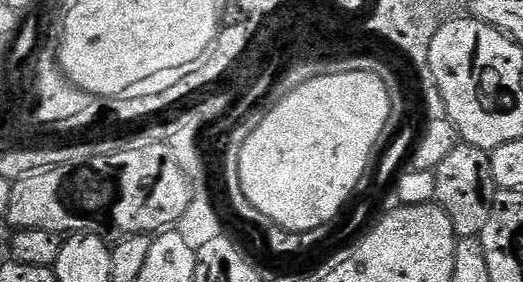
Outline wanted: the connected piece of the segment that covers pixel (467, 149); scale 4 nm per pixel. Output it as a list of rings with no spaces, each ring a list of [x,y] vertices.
[[[464,142],[440,161],[440,165],[433,170],[436,177],[436,193],[434,198],[437,206],[452,221],[454,234],[459,239],[472,239],[481,236],[484,225],[488,225],[490,205],[494,201],[496,188],[492,177],[490,152],[482,151]]]

